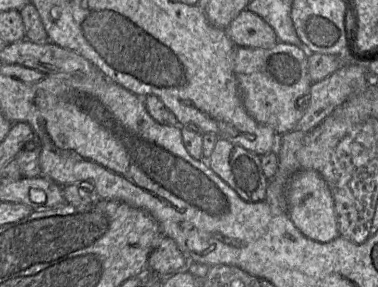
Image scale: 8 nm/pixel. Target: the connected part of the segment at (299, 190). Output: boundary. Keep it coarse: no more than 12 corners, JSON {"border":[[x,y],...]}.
{"border":[[301,169],[286,186],[287,214],[307,238],[340,236],[332,193]]}

